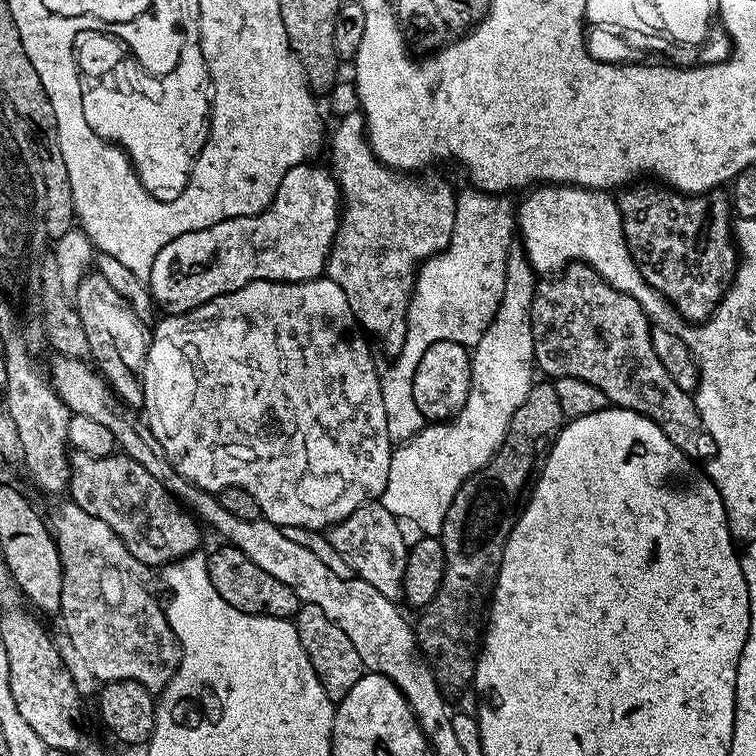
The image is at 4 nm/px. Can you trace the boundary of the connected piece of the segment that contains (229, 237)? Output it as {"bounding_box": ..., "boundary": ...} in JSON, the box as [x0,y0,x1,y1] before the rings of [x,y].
{"bounding_box":[146,162,342,314],"boundary":[[[316,162],[294,166],[294,170],[290,170],[290,174],[286,174],[286,178],[282,178],[282,186],[278,186],[278,194],[274,194],[272,204],[266,210],[259,212],[258,215],[230,218],[229,220],[218,222],[214,226],[206,226],[206,230],[182,234],[178,238],[174,238],[174,242],[166,242],[166,246],[162,246],[162,250],[158,250],[158,258],[154,258],[154,266],[150,270],[146,281],[148,289],[155,300],[155,307],[164,314],[189,312],[198,306],[202,306],[206,302],[210,302],[214,298],[225,296],[234,290],[242,290],[242,286],[246,286],[250,282],[258,282],[259,280],[280,280],[283,284],[293,284],[294,282],[302,282],[303,280],[321,279],[321,277],[325,275],[328,267],[328,255],[330,254],[332,243],[336,237],[336,231],[340,225],[341,211],[342,201],[340,198],[340,188],[336,185],[335,176],[332,175],[327,167],[319,168]]]}

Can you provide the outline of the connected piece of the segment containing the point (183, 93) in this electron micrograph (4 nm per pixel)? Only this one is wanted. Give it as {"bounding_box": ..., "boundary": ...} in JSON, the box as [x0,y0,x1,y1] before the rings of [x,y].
{"bounding_box":[74,30,210,200],"boundary":[[[82,30],[78,33],[74,55],[79,69],[82,114],[86,114],[90,130],[108,143],[124,149],[142,186],[155,200],[173,200],[187,192],[196,155],[203,152],[204,145],[209,143],[210,77],[204,61],[203,43],[184,43],[178,66],[174,66],[174,70],[166,76],[142,75],[140,63],[128,47],[120,43],[117,36],[108,36],[103,30]]]}

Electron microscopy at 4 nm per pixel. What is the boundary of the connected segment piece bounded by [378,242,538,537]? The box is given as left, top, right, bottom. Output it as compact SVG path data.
M513 242L508 248L504 297L498 306L498 314L494 314L486 334L482 334L482 338L470 352L472 377L462 410L450 420L429 423L414 438L393 447L386 490L381 494L378 503L401 521L409 520L417 528L417 533L439 537L446 518L446 510L450 510L450 502L454 502L454 494L458 494L462 482L469 480L475 472L482 470L495 458L504 444L504 439L508 437L512 419L528 401L528 395L534 387L532 372L534 373L536 362L532 333L532 297L536 295L537 283L537 273L532 271L532 263L524 253L523 244Z

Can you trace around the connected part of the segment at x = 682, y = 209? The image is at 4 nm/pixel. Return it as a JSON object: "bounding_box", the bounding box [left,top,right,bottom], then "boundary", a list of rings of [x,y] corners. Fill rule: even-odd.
{"bounding_box":[618,182,738,321],"boundary":[[[636,182],[619,193],[618,207],[628,249],[647,284],[685,321],[707,320],[728,292],[738,267],[729,197],[720,190],[689,196],[656,182]]]}

